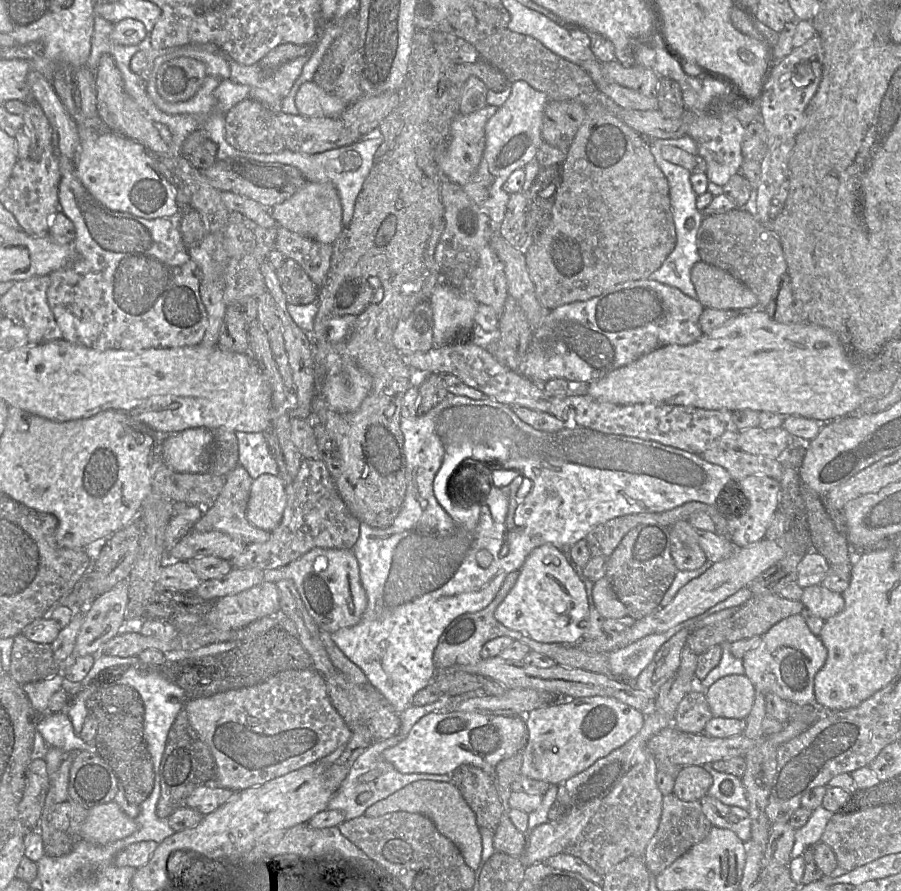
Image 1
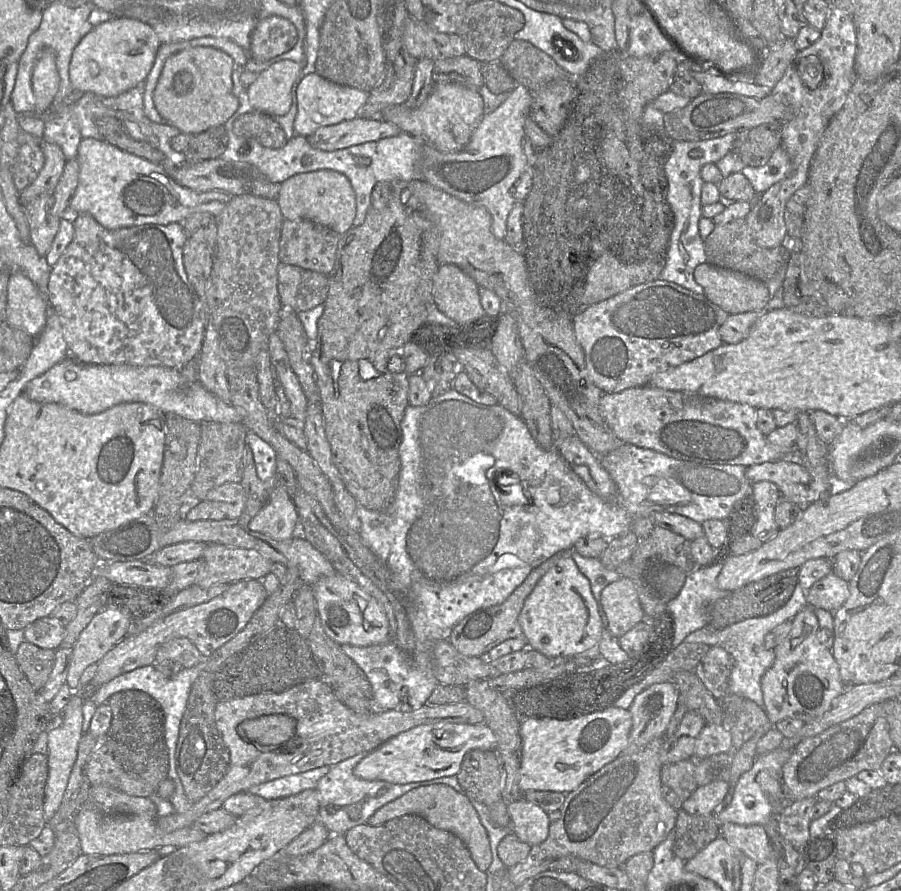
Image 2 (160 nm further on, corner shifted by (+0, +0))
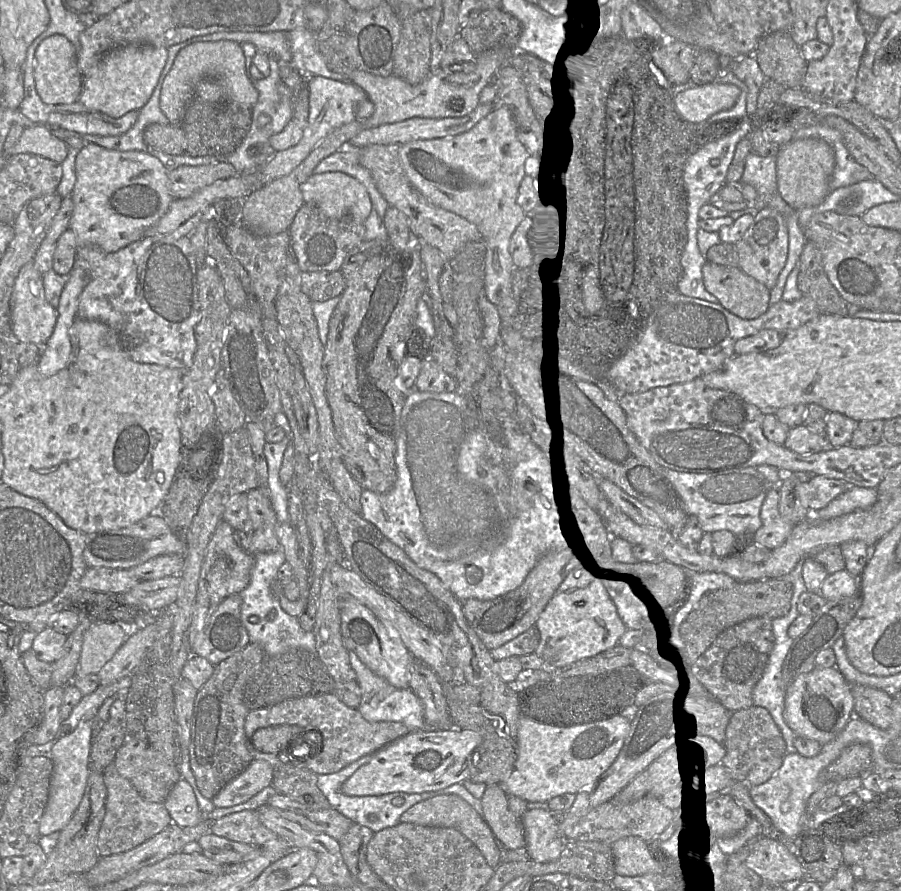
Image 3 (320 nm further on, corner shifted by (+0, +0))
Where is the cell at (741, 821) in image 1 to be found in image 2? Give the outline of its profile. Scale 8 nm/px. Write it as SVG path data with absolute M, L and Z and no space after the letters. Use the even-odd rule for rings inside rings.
M727 822L719 826L719 835L757 864L764 863L773 855L772 844L762 825Z

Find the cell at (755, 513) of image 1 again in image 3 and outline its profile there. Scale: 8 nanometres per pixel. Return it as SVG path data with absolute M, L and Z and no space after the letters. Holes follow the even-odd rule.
M778 486L771 488L761 506L761 527L754 534L754 542L773 550L789 537L793 524L785 521L779 512L780 493Z

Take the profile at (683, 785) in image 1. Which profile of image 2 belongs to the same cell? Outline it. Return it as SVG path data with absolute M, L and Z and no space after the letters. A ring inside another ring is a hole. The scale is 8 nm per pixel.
M716 778L707 785L698 786L688 799L682 801L682 809L691 815L712 815L728 791L729 784Z

